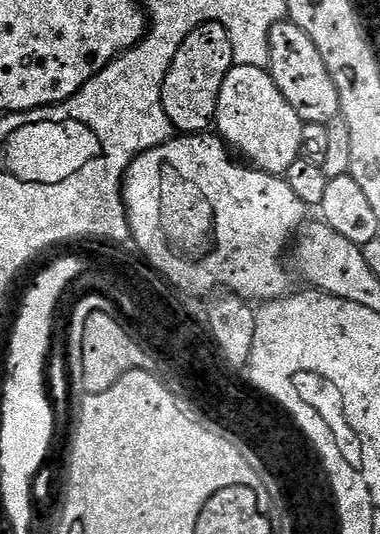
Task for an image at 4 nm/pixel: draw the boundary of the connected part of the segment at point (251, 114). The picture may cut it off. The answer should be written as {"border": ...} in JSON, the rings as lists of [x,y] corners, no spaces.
{"border":[[[234,65],[228,76],[224,76],[218,97],[216,130],[227,146],[243,154],[241,157],[249,165],[269,174],[285,175],[296,159],[303,157],[303,125],[292,104],[276,88],[269,69]]]}

